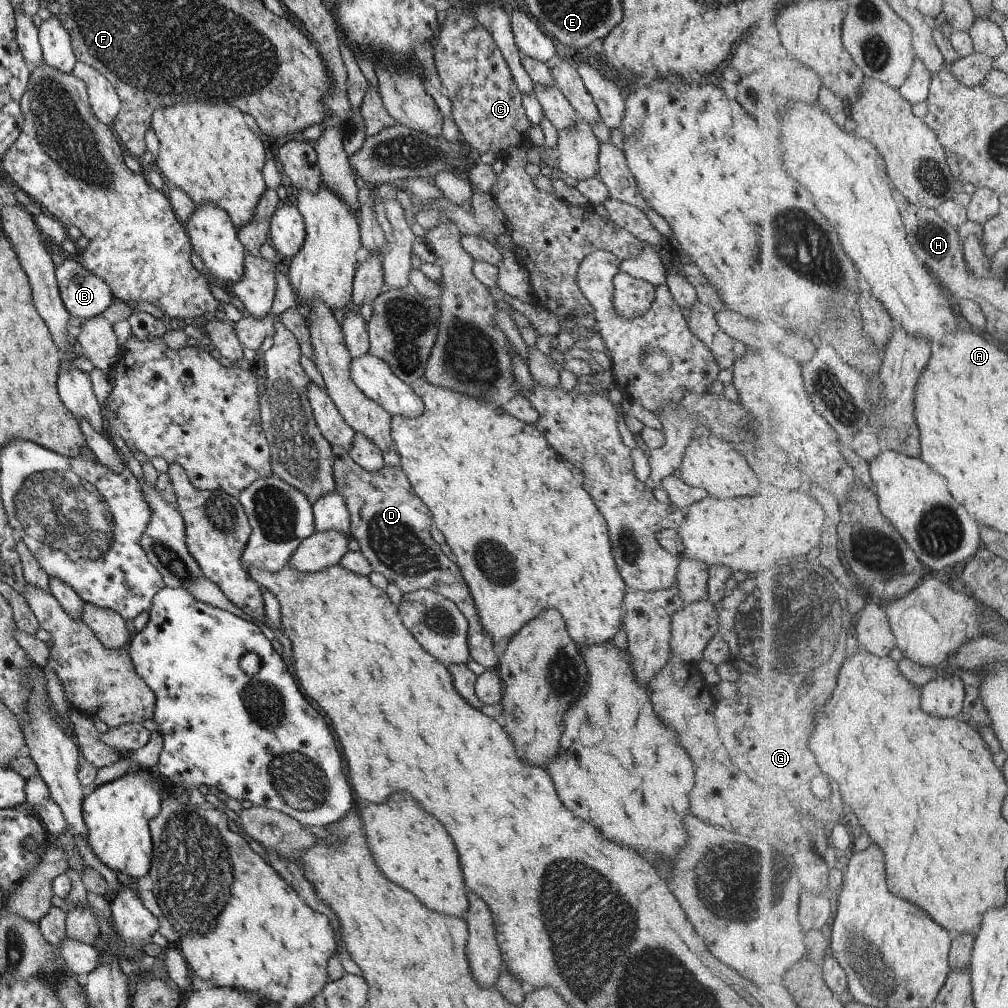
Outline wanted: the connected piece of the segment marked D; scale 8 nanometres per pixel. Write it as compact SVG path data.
M331 445L330 448L333 454L332 478L334 479L334 490L341 494L349 514L349 536L353 537L359 544L359 551L367 559L371 571L381 574L387 580L387 583L395 585L402 595L425 588L438 592L441 597L453 602L453 605L457 606L457 609L463 614L468 625L466 637L468 656L484 669L495 669L500 647L492 642L492 639L482 628L468 587L465 585L455 562L444 556L438 548L438 544L431 539L429 531L432 518L429 510L413 493L400 466L383 466L376 472L368 472L353 463L347 449L336 445Z

